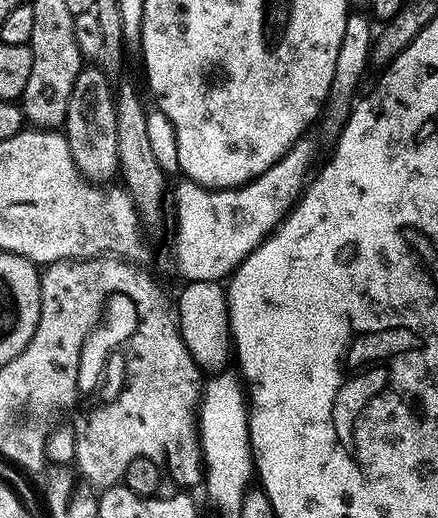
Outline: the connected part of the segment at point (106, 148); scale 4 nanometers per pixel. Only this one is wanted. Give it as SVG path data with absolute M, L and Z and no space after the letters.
M99 66L81 67L78 78L74 82L74 90L70 94L70 106L66 110L62 135L68 140L72 161L75 162L76 168L85 180L96 186L104 186L112 182L107 182L107 180L117 179L120 163L118 162L118 134L116 133L116 101L113 85L104 75L103 68Z

